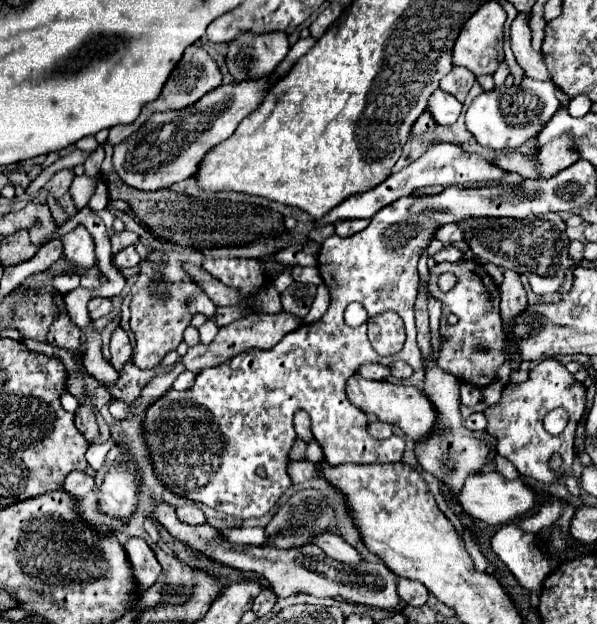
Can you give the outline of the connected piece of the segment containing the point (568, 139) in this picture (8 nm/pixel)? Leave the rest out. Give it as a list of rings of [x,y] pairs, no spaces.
[[[558,136],[544,144],[538,152],[540,174],[542,178],[552,178],[556,172],[572,166],[580,160],[580,152],[576,152],[576,144],[572,144],[572,136]]]

